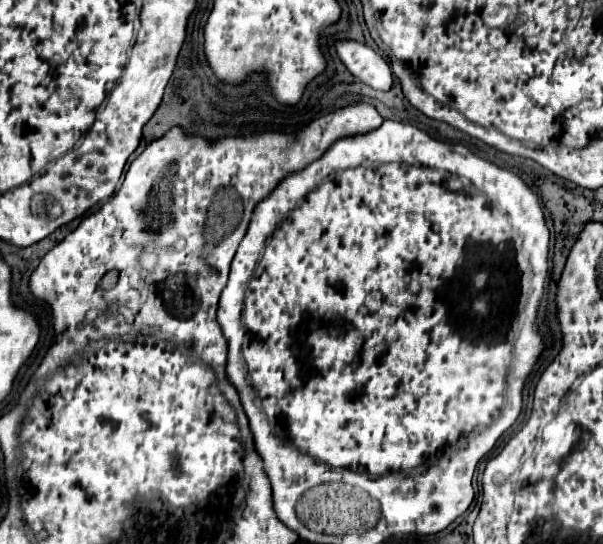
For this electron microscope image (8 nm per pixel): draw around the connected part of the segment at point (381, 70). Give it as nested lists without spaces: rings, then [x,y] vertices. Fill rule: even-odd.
[[[344,39],[344,41],[336,41],[336,53],[356,79],[380,91],[390,89],[392,71],[388,63],[372,47],[352,39]]]

